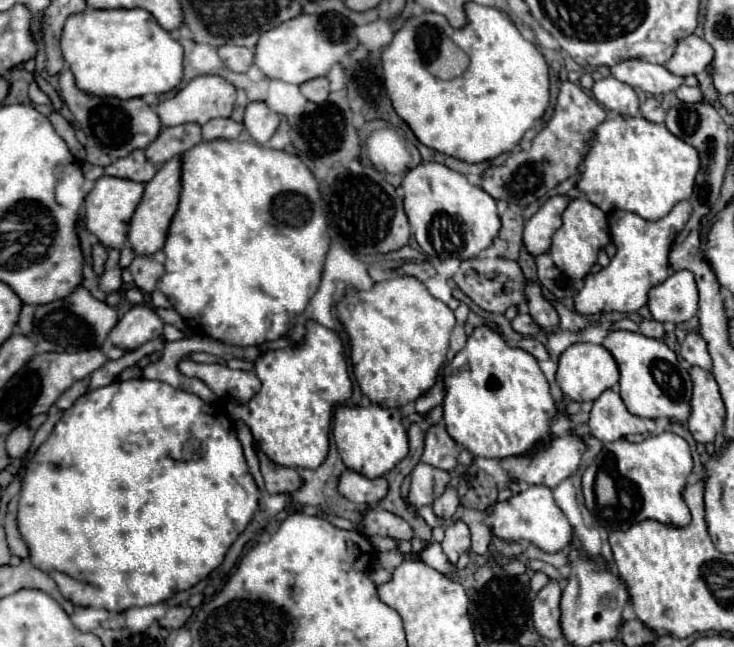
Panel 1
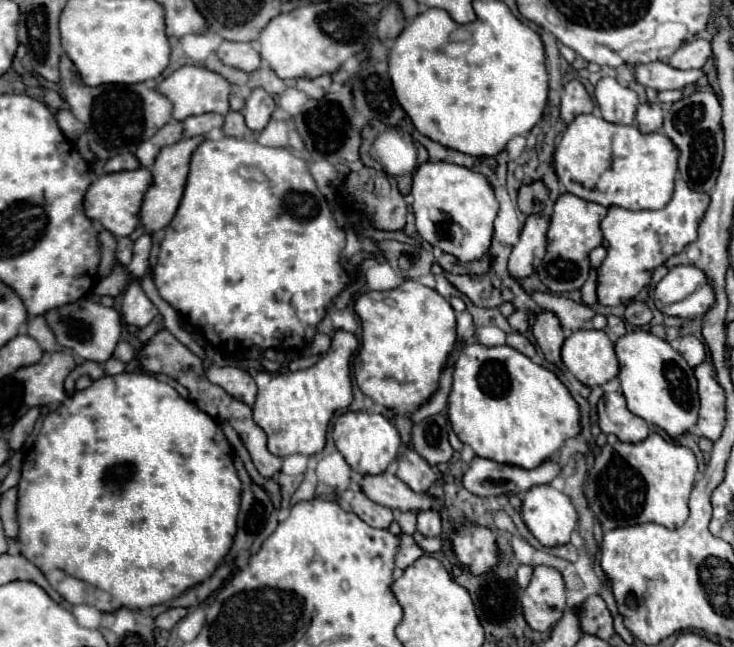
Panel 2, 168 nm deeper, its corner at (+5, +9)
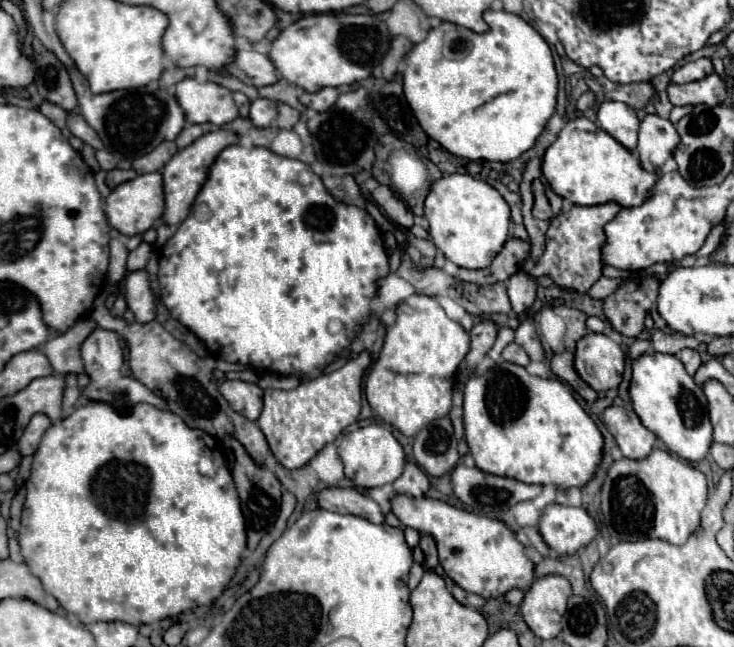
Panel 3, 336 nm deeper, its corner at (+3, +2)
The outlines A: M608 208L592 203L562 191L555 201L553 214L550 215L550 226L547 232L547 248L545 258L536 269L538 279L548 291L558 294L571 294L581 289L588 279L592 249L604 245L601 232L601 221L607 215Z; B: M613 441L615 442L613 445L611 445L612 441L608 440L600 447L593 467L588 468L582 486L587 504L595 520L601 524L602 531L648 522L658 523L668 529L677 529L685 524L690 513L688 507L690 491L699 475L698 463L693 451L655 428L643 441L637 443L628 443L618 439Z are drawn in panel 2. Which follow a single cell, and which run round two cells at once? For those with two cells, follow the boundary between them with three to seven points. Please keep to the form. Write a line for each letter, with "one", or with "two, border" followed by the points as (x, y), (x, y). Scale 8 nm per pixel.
A: one
B: one

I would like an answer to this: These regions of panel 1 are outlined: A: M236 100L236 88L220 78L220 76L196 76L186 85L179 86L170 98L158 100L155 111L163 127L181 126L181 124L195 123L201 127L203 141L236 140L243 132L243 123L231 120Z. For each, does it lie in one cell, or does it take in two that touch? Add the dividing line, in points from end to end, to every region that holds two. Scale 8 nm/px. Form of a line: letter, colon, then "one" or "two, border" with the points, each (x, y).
A: two, border (230, 118), (213, 118), (201, 127)

